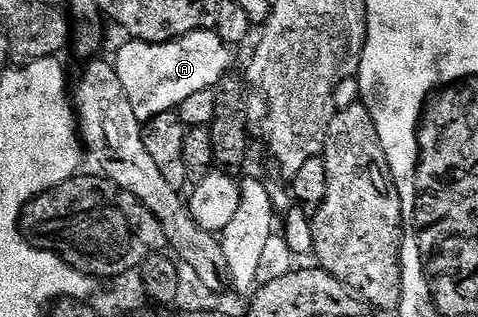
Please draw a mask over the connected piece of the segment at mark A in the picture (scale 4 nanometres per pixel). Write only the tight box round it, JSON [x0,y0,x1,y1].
[116,30,231,122]

